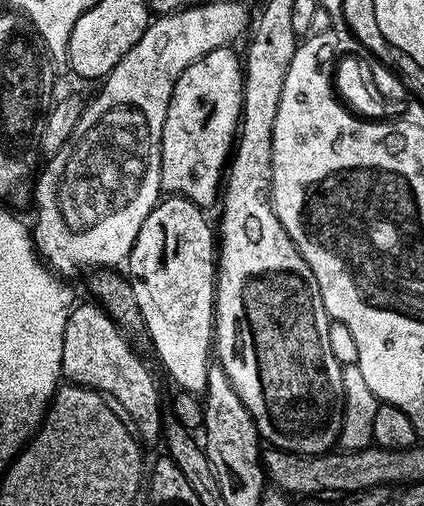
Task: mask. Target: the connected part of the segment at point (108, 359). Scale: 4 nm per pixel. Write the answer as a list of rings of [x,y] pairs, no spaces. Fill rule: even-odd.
[[[77,303],[68,315],[60,363],[63,379],[111,398],[121,409],[124,407],[128,411],[127,419],[141,445],[159,445],[162,415],[160,392],[147,366],[136,357],[129,338],[121,332],[112,317],[100,310],[96,312],[97,305],[92,304]]]

